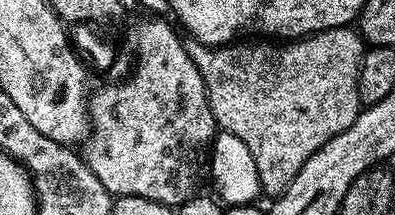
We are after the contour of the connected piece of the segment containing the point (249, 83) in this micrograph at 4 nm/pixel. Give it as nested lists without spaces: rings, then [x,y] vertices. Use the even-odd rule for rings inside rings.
[[[343,27],[341,29],[325,29],[319,33],[311,33],[308,37],[287,40],[285,43],[242,44],[231,43],[215,47],[194,43],[189,46],[190,58],[192,63],[196,63],[196,67],[206,84],[206,94],[208,95],[208,103],[212,107],[215,126],[223,133],[236,135],[236,139],[240,139],[246,144],[252,159],[256,162],[256,172],[260,175],[262,193],[265,196],[268,195],[267,198],[273,199],[286,190],[288,183],[292,183],[292,179],[296,179],[296,171],[300,171],[300,167],[304,167],[304,163],[308,163],[308,159],[312,159],[312,155],[316,155],[316,151],[320,151],[320,147],[324,147],[324,143],[328,143],[333,137],[340,135],[340,131],[348,131],[348,127],[352,127],[352,123],[357,119],[360,112],[358,72],[362,62],[364,42],[357,28]]]

